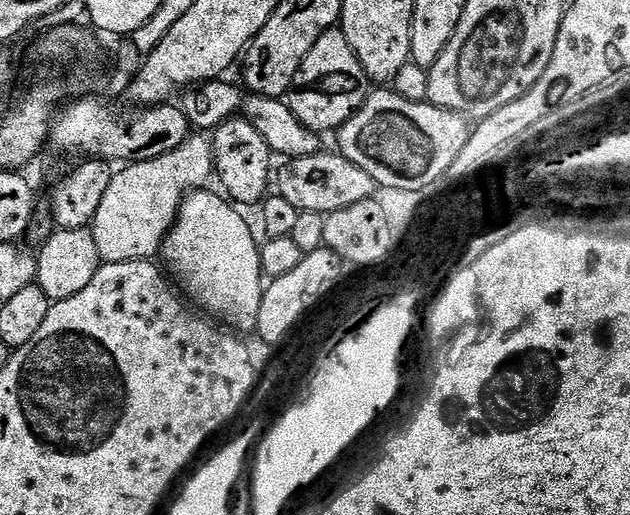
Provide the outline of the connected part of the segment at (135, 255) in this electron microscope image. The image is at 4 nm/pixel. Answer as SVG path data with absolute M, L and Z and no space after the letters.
M200 132L193 133L181 146L174 148L174 152L117 169L110 180L110 188L106 188L106 196L102 196L102 204L98 204L98 212L93 216L90 227L94 244L98 244L101 263L155 259L161 253L164 237L176 224L176 214L185 197L194 190L207 187L208 178L210 182L213 174L212 143Z

